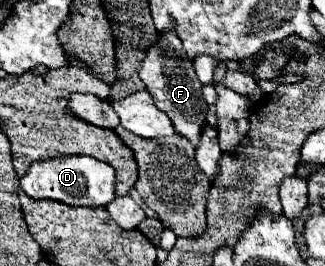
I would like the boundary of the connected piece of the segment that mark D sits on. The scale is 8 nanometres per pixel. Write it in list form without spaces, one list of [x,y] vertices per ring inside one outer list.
[[[87,155],[35,161],[27,175],[21,177],[21,189],[33,199],[55,199],[67,205],[107,207],[115,199],[115,169],[109,163]]]

